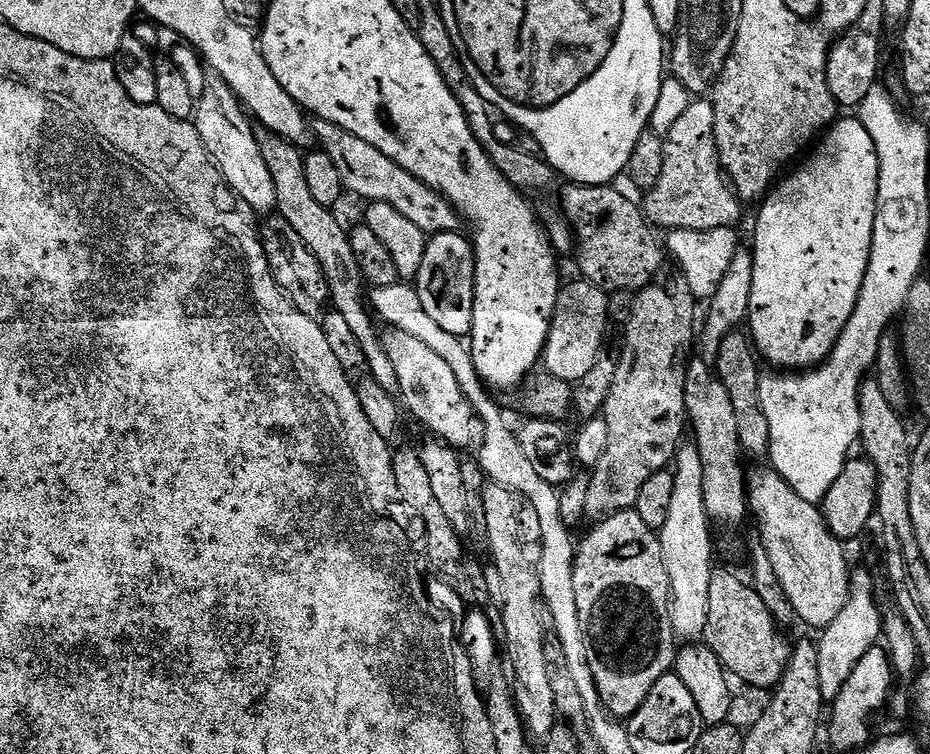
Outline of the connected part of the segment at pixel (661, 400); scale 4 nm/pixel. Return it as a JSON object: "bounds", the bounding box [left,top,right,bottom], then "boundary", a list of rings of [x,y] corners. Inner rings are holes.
{"bounds":[586,278,698,518],"boundary":[[[684,278],[672,280],[669,284],[660,283],[643,289],[637,295],[640,297],[630,304],[630,315],[626,320],[628,329],[624,332],[624,353],[619,353],[618,374],[614,378],[614,386],[610,386],[610,398],[606,398],[602,409],[602,418],[606,426],[610,426],[610,446],[606,448],[602,462],[598,462],[592,472],[586,501],[587,515],[592,518],[635,509],[638,490],[642,490],[642,485],[649,478],[654,478],[654,474],[665,471],[675,461],[676,450],[686,436],[690,400],[684,397],[684,391],[688,388],[688,355],[692,352],[692,343],[698,340],[698,299]]]}

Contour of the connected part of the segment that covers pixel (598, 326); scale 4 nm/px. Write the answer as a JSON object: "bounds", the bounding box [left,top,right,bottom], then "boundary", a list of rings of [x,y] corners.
{"bounds":[542,278,610,382],"boundary":[[[576,278],[573,284],[565,283],[560,290],[560,297],[556,303],[556,315],[552,317],[552,329],[548,335],[548,346],[542,357],[543,371],[549,372],[554,378],[562,378],[569,382],[579,382],[594,370],[594,362],[598,362],[604,348],[604,335],[610,325],[610,296],[603,288],[594,286],[590,281]]]}

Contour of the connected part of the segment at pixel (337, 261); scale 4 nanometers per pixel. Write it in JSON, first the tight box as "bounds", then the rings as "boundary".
{"bounds":[256,130,399,394],"boundary":[[[267,130],[257,131],[256,141],[262,150],[262,158],[266,158],[270,178],[274,178],[276,212],[282,218],[286,218],[290,226],[294,226],[298,238],[302,238],[310,254],[318,258],[318,266],[322,266],[322,274],[328,283],[331,307],[340,312],[342,318],[346,318],[350,330],[354,330],[354,338],[358,338],[366,354],[370,376],[377,380],[383,390],[391,394],[399,393],[398,373],[394,370],[394,362],[390,362],[385,341],[382,338],[380,341],[380,332],[376,329],[377,321],[366,303],[366,281],[360,273],[358,258],[354,258],[354,250],[348,241],[348,232],[336,221],[337,213],[333,209],[322,206],[322,202],[318,202],[310,195],[310,185],[306,180],[304,169],[305,153],[289,140],[275,136]]]}

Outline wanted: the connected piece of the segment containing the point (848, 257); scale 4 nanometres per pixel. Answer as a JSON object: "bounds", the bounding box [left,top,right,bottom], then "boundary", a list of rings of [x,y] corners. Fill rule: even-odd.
{"bounds":[746,118,878,370],"boundary":[[[840,118],[831,128],[827,129],[826,135],[819,141],[819,144],[820,153],[817,156],[810,157],[793,176],[786,177],[787,175],[785,175],[767,193],[766,199],[759,205],[759,207],[761,206],[760,217],[756,220],[756,248],[754,247],[752,252],[754,286],[750,290],[750,310],[746,328],[757,353],[780,370],[811,370],[828,359],[842,330],[846,330],[846,322],[850,322],[850,314],[854,314],[854,306],[858,302],[858,294],[862,290],[862,282],[866,278],[866,266],[870,262],[870,246],[874,234],[874,214],[878,198],[878,154],[874,150],[874,138],[870,138],[866,126],[862,126],[859,118],[852,118],[852,120]]]}

